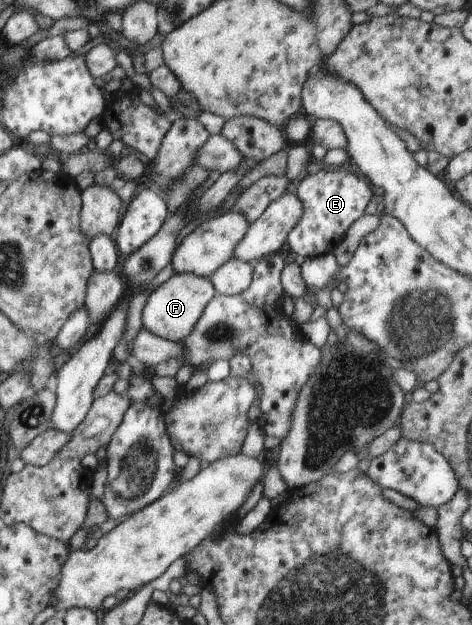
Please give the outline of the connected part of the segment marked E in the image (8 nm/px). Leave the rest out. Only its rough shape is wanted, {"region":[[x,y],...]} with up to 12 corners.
{"region":[[318,166],[300,182],[291,252],[334,252],[374,199],[369,182]]}

